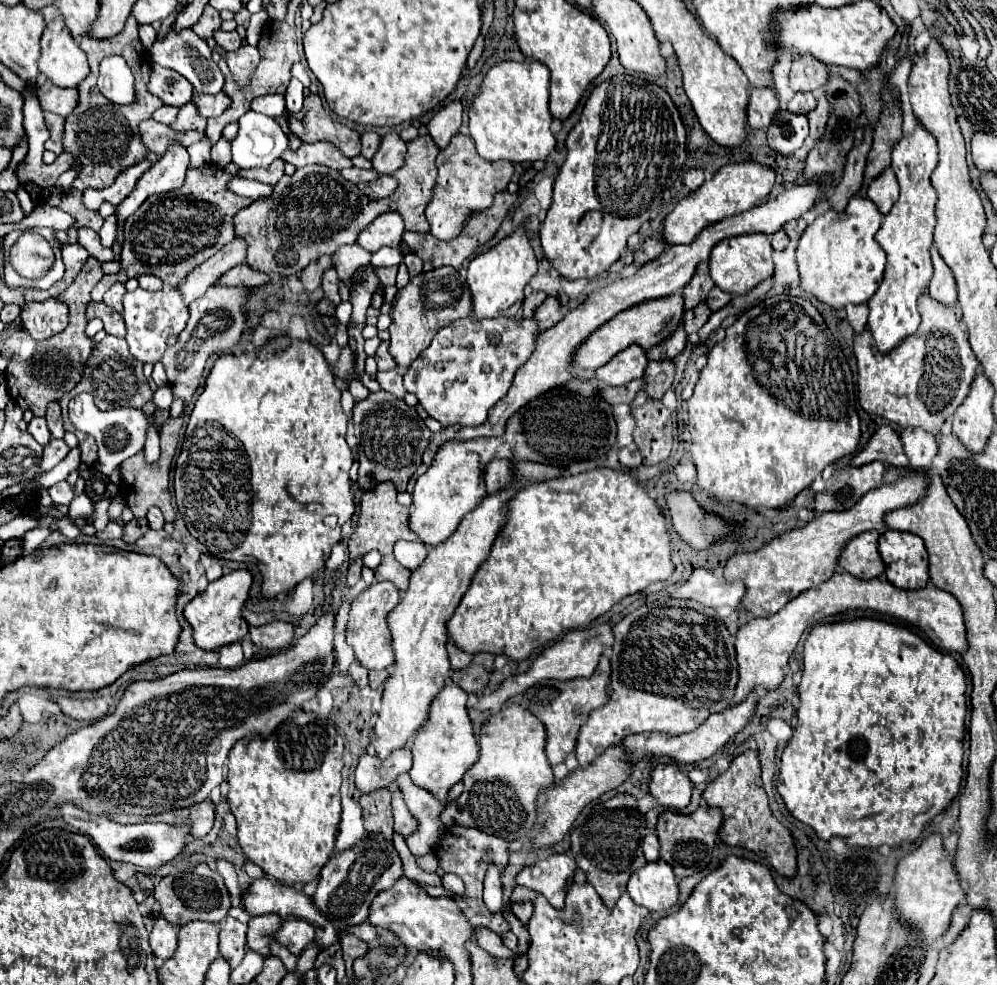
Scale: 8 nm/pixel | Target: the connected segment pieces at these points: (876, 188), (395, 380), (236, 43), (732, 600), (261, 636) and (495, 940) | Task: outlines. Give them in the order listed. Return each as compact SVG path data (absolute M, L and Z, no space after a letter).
M886 167L878 177L874 177L868 185L866 195L876 203L882 213L888 213L892 203L898 199L898 181L890 167Z
M392 369L392 371L384 371L384 373L376 373L376 379L380 381L382 389L392 393L394 397L404 397L406 389L402 385L402 373L398 369Z
M214 31L214 39L216 39L216 43L220 45L220 47L224 47L226 51L236 51L240 45L242 45L242 39L240 39L240 35L236 33L236 31L230 31L230 33L226 33L226 31Z
M694 569L690 579L680 583L678 589L672 593L672 597L698 601L706 607L730 605L732 609L736 609L742 599L742 593L744 585L740 581L730 583L724 579L716 579L708 569Z
M272 621L262 627L250 627L250 639L262 649L286 649L298 625L290 621Z
M474 927L474 939L476 943L488 951L492 957L496 959L514 959L518 953L516 951L510 951L508 947L504 947L500 935L496 935L494 931L490 929L484 929L484 927Z

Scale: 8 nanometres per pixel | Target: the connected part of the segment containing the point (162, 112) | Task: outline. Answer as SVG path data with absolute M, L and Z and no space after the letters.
M164 105L164 107L160 107L158 111L154 111L152 119L156 119L156 121L160 121L160 123L170 125L170 123L174 123L174 121L176 121L176 115L178 115L178 107Z

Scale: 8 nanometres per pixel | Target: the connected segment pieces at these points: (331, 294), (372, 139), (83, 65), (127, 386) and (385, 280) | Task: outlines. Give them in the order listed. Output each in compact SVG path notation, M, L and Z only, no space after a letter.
M332 269L332 271L326 271L326 275L324 275L322 281L324 281L324 283L322 283L322 289L324 289L324 293L326 293L326 299L330 299L334 305L340 305L338 289L340 289L342 281L338 279L336 271L334 271L334 269Z
M362 133L362 155L366 159L372 159L380 147L382 137L378 133Z
M44 7L40 13L44 15L44 21L46 21L46 29L44 29L42 41L40 41L40 45L42 45L42 57L38 61L40 73L58 87L78 87L90 73L88 59L86 59L84 51L78 47L78 43L70 35L70 31L64 25L62 15L58 15L56 7Z
M106 335L94 349L90 359L86 361L84 373L80 383L60 399L60 407L62 407L62 419L64 419L64 429L74 433L74 427L68 423L68 399L72 399L78 393L90 393L94 397L94 403L98 409L106 411L106 409L116 409L116 407L144 407L150 399L152 399L152 389L148 387L148 381L142 373L142 363L138 363L138 359L134 359L128 351L128 343L124 339Z
M376 267L376 275L378 275L378 279L382 281L384 287L394 285L396 273L398 273L398 267Z

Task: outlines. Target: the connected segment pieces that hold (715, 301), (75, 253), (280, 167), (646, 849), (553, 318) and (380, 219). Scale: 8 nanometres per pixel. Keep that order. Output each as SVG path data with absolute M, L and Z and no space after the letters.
M712 287L712 291L710 291L708 297L706 297L706 305L710 307L710 311L718 311L718 309L722 309L724 305L728 305L730 299L732 299L730 293L722 291L720 287Z
M74 243L74 245L64 245L64 247L62 247L62 259L64 259L64 265L66 265L64 279L58 281L58 283L56 283L54 287L50 287L48 291L38 291L38 289L34 289L34 293L32 293L32 299L34 299L34 301L46 301L46 299L56 297L56 295L60 295L62 291L66 291L66 289L72 285L72 281L76 279L76 275L78 275L78 271L82 269L84 261L88 259L88 253L86 253L84 247L80 247L78 243Z
M276 159L272 161L268 167L260 167L260 169L242 169L240 177L248 177L248 179L256 179L260 183L266 185L276 185L280 181L280 177L284 175L284 161Z
M646 835L642 840L642 849L644 857L646 857L648 861L658 861L658 851L660 851L660 845L658 845L657 835Z
M548 297L548 299L538 307L536 317L538 317L540 331L546 331L546 329L550 329L552 325L556 325L556 323L564 317L564 305L560 303L558 297Z
M390 211L378 215L370 225L362 229L362 233L358 235L358 245L374 253L386 245L400 247L402 235L404 235L404 219L398 213Z

